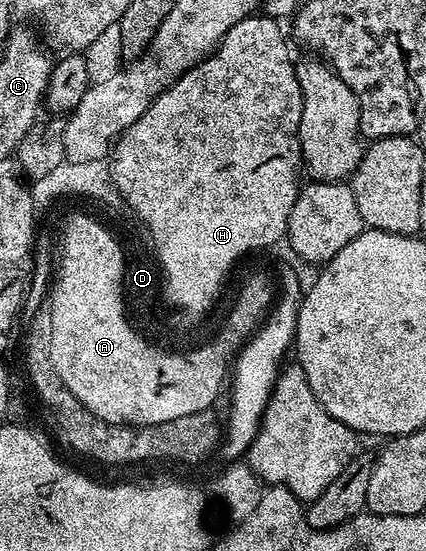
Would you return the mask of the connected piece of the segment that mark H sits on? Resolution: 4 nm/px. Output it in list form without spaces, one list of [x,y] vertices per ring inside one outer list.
[[[250,16],[239,20],[235,28],[231,28],[223,36],[216,50],[209,57],[192,66],[186,74],[176,78],[169,87],[161,93],[154,102],[127,128],[121,133],[120,138],[113,143],[111,161],[114,163],[116,181],[112,185],[114,191],[121,193],[120,201],[131,209],[140,211],[145,221],[153,227],[153,234],[161,250],[161,257],[164,258],[166,270],[169,270],[169,298],[185,310],[190,319],[202,314],[209,301],[213,298],[214,290],[217,290],[221,282],[221,275],[225,273],[226,266],[241,254],[242,250],[248,250],[252,246],[259,246],[264,242],[272,241],[275,230],[282,225],[286,215],[291,214],[291,208],[297,199],[299,181],[297,177],[303,174],[303,163],[301,154],[295,154],[291,146],[291,136],[295,136],[295,144],[299,144],[299,120],[301,119],[301,89],[297,79],[297,68],[294,59],[289,59],[289,46],[285,43],[285,34],[280,30],[278,23],[268,16]]]

